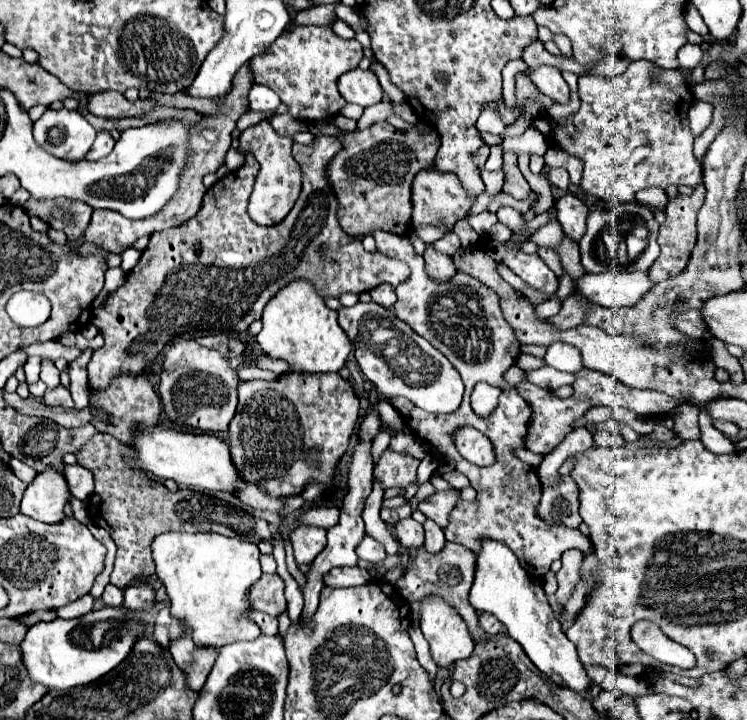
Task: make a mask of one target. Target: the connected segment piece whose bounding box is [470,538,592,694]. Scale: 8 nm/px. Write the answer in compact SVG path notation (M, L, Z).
M484 538L480 544L482 552L476 554L470 604L476 610L494 614L506 626L506 632L524 648L524 652L536 664L536 668L542 674L546 674L554 684L582 694L592 682L578 660L574 644L560 630L560 622L556 620L542 586L530 580L530 576L506 544L500 544L492 538Z

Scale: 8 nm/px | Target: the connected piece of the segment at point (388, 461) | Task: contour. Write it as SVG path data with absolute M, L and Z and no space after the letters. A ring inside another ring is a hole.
M386 448L380 460L374 464L374 478L382 484L382 488L406 488L418 480L418 464L418 458Z

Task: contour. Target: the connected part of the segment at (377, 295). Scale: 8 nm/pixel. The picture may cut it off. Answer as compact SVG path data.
M380 284L380 286L376 286L376 288L370 292L370 296L372 296L374 302L380 302L380 306L384 306L384 308L392 308L394 302L396 302L394 288L390 288L388 284Z

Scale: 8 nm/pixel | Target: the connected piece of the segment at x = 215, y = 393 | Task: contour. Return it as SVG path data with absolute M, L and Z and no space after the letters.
M174 340L164 350L158 394L170 422L198 428L202 432L226 432L236 414L236 386L238 372L230 368L220 352L204 348L194 340Z

